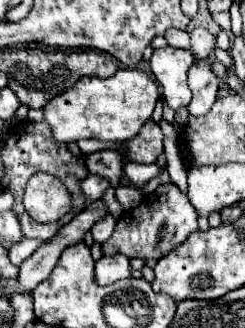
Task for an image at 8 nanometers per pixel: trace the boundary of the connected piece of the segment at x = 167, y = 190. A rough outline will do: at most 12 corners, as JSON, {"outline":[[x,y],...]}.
{"outline":[[176,183],[122,217],[104,255],[160,259],[198,229]]}

